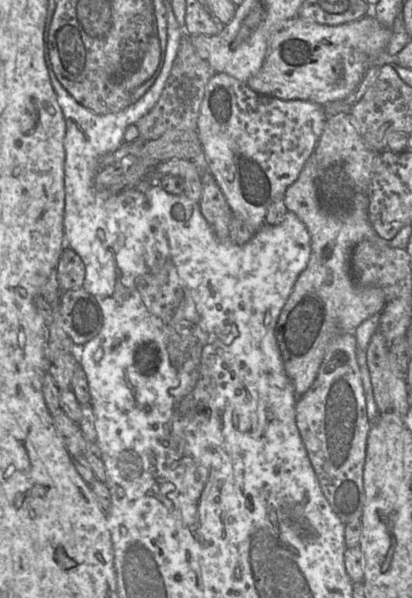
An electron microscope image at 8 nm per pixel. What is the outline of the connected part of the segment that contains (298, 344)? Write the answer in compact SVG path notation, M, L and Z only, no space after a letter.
M314 151L296 181L286 189L283 201L288 211L295 213L303 222L311 239L309 262L299 274L274 329L285 372L296 396L301 396L314 382L329 342L341 334L353 334L363 321L381 313L386 306L387 300L381 288L356 284L350 261L358 243L369 240L389 245L389 241L376 234L367 211L339 213L323 204L319 193L319 166Z

